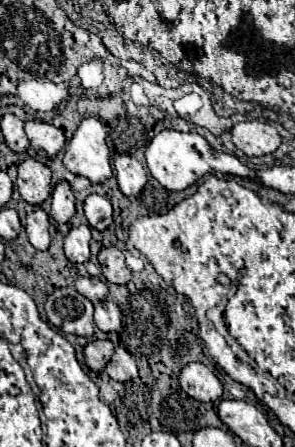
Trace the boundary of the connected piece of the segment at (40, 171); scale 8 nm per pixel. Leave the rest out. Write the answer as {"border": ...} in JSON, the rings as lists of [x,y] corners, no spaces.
{"border":[[[27,157],[17,167],[17,189],[21,197],[31,205],[41,205],[51,195],[51,169],[33,159]]]}

